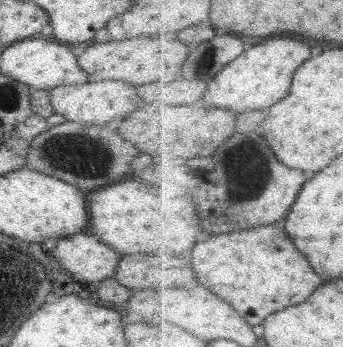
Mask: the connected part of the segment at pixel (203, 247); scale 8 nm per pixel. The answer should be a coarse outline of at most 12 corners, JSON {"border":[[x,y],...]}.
{"border":[[284,224],[196,246],[200,282],[252,325],[326,283]]}

